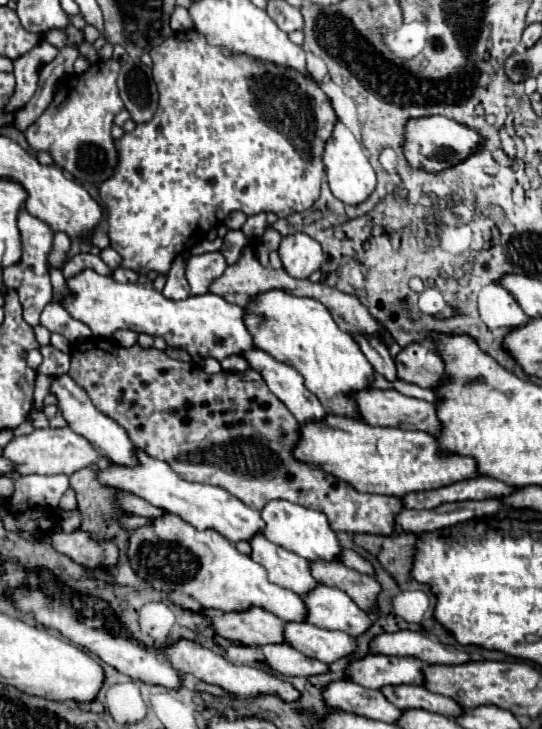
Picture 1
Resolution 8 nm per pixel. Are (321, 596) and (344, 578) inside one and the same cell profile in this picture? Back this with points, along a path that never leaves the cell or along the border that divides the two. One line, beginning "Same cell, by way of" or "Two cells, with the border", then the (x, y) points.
Two cells, with the border (320, 583), (343, 590), (359, 608), (375, 616)

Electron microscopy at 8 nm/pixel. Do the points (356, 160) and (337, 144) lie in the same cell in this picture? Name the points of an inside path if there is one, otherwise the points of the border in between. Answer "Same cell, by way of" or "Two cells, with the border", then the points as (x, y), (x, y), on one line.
Same cell, by way of (354, 156)

